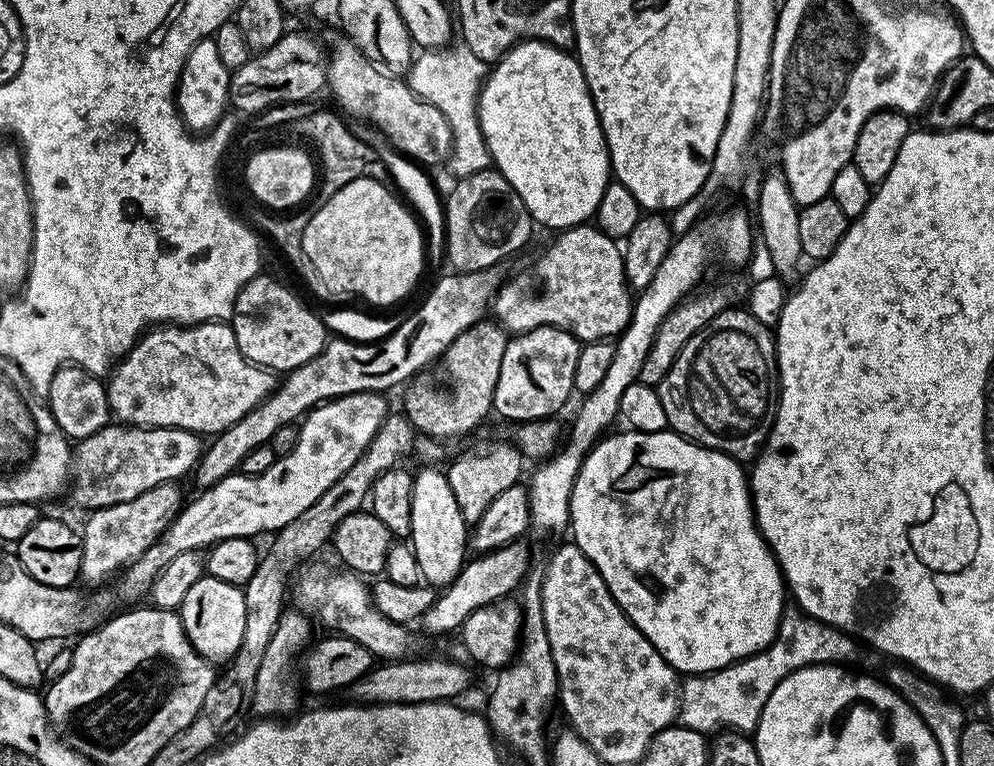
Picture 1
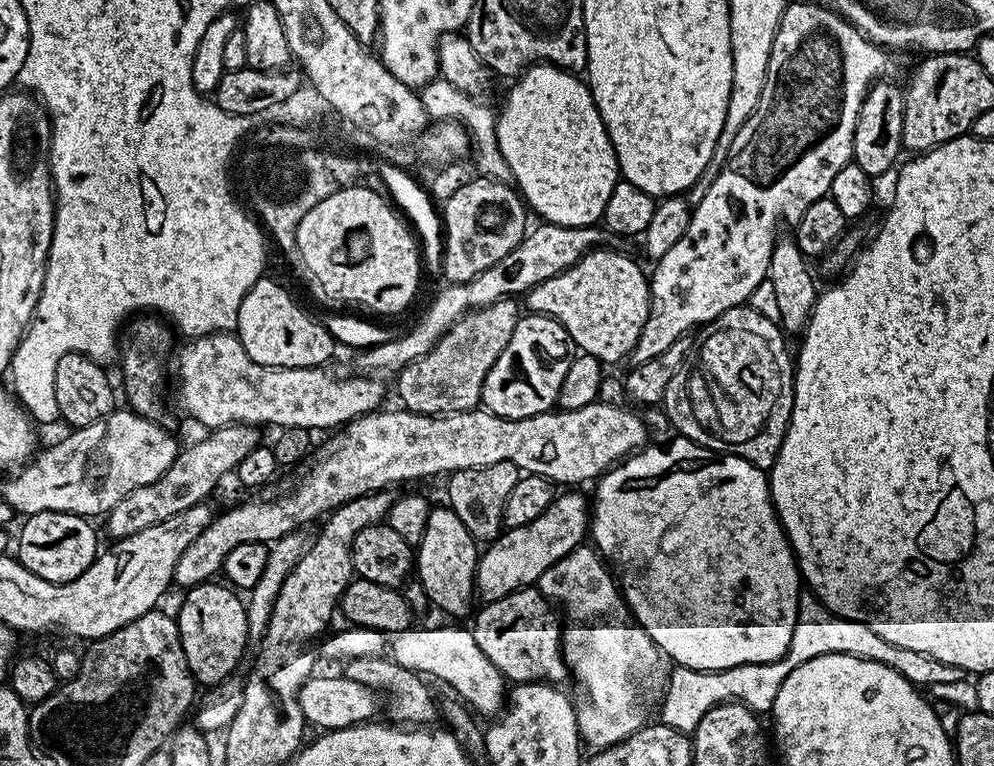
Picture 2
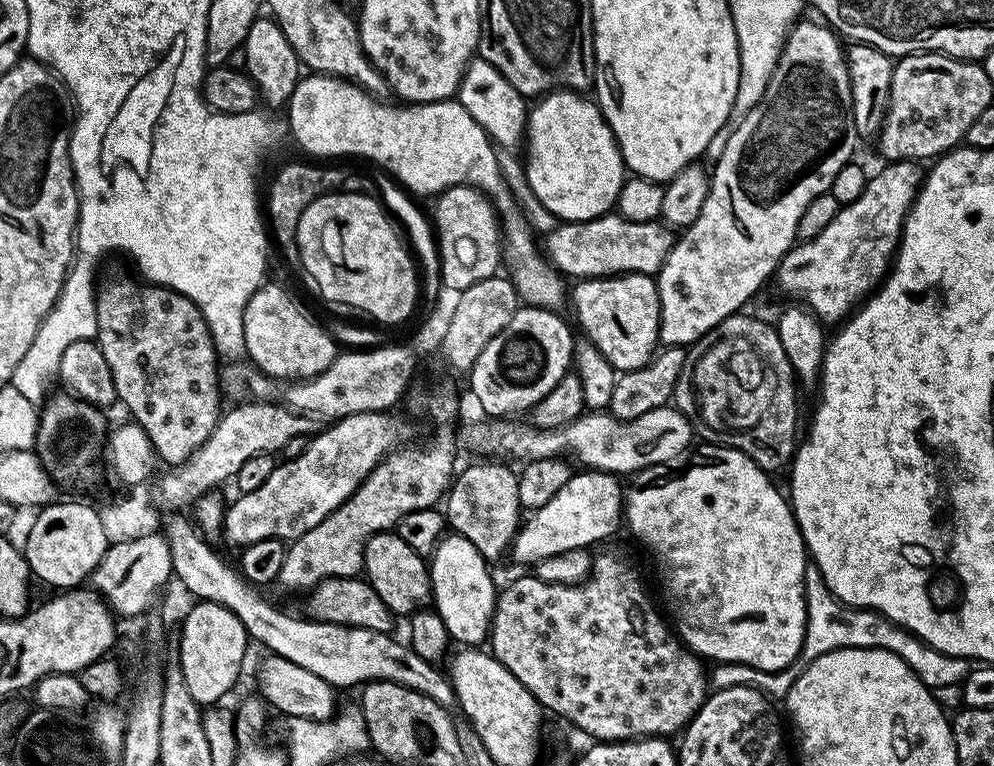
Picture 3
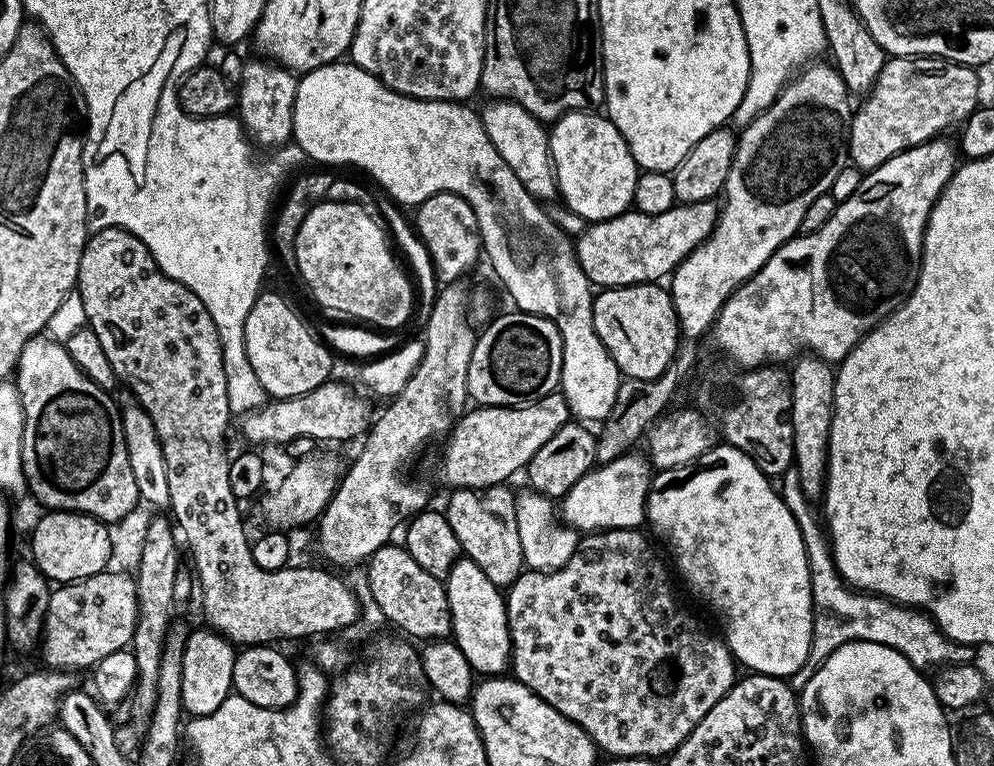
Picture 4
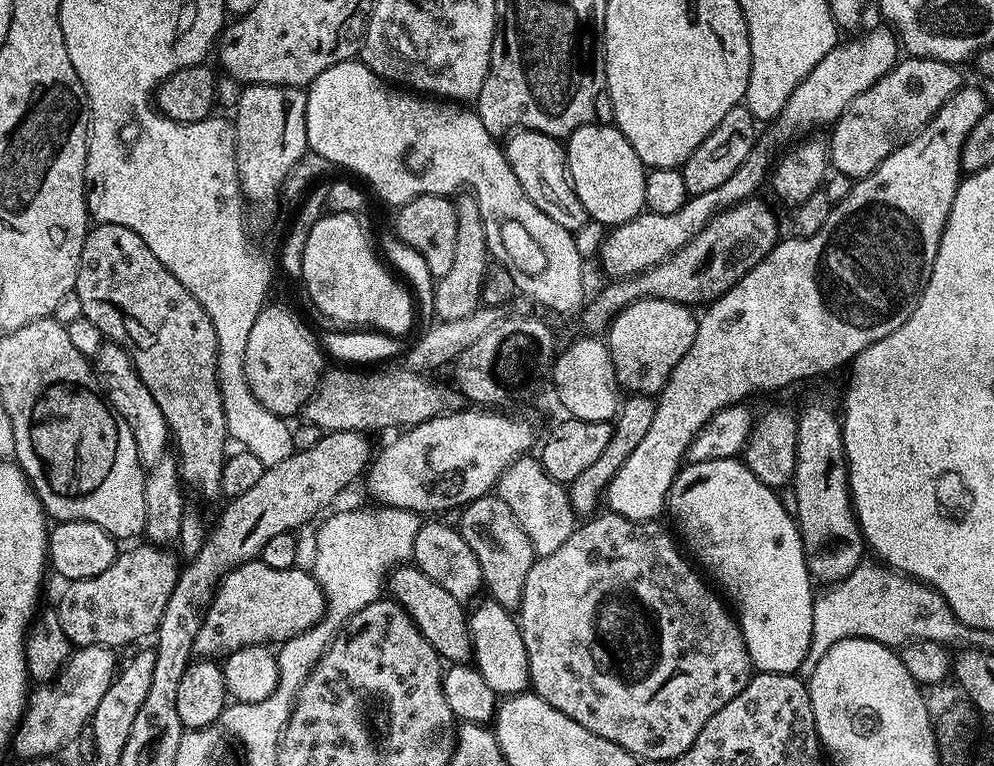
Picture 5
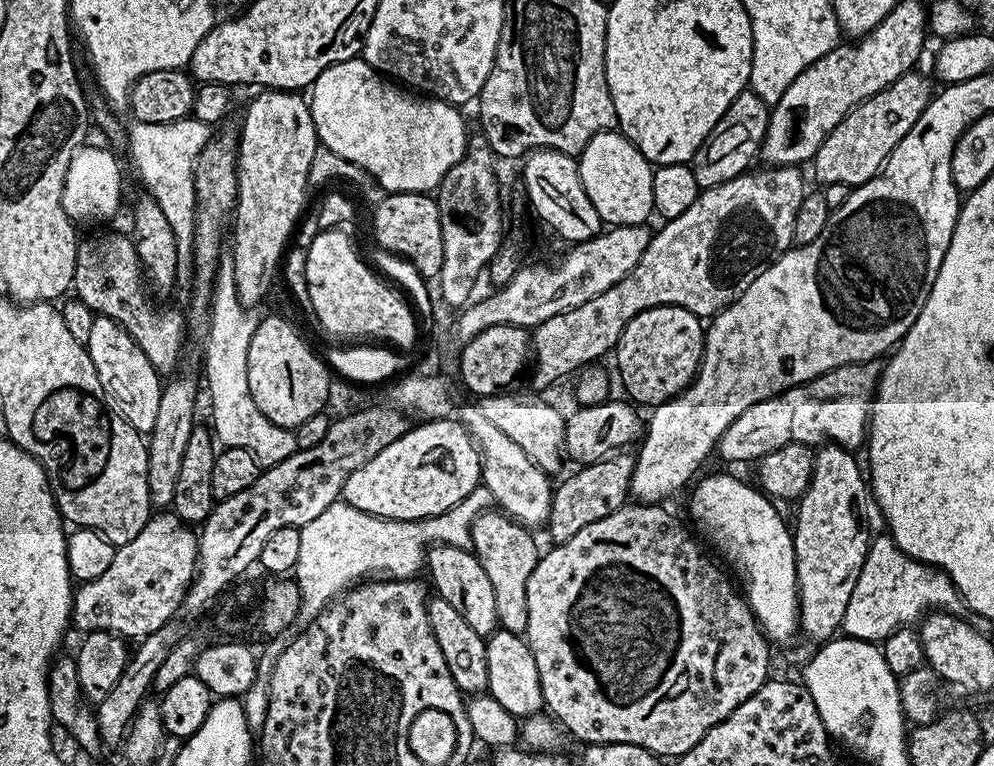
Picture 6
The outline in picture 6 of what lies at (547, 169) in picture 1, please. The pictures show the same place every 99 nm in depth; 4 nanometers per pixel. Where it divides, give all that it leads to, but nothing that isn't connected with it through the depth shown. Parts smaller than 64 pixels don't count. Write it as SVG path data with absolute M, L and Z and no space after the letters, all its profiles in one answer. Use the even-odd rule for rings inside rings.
M616 130L599 132L586 145L578 157L580 177L594 210L598 210L601 221L608 226L643 224L653 215L652 174L653 165L645 156Z

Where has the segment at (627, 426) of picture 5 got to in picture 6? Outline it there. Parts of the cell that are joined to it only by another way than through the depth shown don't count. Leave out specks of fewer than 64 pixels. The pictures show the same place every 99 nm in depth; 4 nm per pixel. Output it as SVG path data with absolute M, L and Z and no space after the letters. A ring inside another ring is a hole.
M628 450L613 452L604 460L577 467L561 484L555 485L552 493L551 512L546 531L552 535L553 545L566 542L578 534L578 530L598 522L629 503L632 491L632 475L636 469L636 456Z

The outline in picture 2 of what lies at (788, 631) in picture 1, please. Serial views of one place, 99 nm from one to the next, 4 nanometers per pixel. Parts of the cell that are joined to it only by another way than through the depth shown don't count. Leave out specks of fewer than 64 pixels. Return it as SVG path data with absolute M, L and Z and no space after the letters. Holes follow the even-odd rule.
M804 594L800 598L800 613L786 655L769 664L743 664L721 672L699 672L693 668L673 667L668 689L664 692L664 705L660 708L659 723L691 734L711 708L733 702L744 704L757 714L771 713L774 698L778 698L778 690L782 682L786 682L786 674L790 674L790 670L802 666L802 662L810 662L810 658L839 652L882 662L890 666L890 670L898 670L902 678L906 678L920 690L928 690L924 688L931 684L956 684L966 676L958 666L938 662L938 658L930 658L926 654L918 654L918 650L906 650L902 646L894 646L894 642L886 642L886 638L878 638L878 634L874 634L870 626L837 617L821 604L817 596Z

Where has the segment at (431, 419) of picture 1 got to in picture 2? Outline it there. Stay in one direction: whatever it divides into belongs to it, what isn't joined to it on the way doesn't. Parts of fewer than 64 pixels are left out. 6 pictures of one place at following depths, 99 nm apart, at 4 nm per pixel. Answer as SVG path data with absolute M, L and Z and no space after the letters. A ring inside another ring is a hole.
M500 297L484 307L469 309L436 341L426 355L400 369L396 390L407 411L448 415L473 411L479 404L486 374L510 342L522 312L513 297Z

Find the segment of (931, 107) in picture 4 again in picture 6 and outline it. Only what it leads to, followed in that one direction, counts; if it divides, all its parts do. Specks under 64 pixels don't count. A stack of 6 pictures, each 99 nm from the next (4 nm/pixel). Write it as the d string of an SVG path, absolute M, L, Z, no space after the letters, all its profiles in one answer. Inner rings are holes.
M916 70L907 72L878 94L863 100L858 107L851 108L846 118L842 118L842 122L834 126L834 130L822 142L814 157L816 176L821 185L865 184L883 168L894 146L898 146L898 142L906 138L910 126L918 122L922 110L926 110L934 95L934 88L928 85L927 78L918 73Z

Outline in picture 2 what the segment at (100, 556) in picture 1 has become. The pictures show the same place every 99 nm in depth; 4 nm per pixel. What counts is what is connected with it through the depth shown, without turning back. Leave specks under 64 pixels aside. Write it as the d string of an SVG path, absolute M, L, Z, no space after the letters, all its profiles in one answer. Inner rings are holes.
M228 424L207 433L205 440L192 444L189 448L181 447L176 453L174 462L158 482L150 482L150 486L142 486L131 492L118 506L114 506L106 514L108 532L112 538L138 534L138 530L146 530L146 526L154 526L174 514L196 504L207 501L208 495L220 484L224 475L235 473L238 462L250 454L250 450L261 447L261 429L251 424Z

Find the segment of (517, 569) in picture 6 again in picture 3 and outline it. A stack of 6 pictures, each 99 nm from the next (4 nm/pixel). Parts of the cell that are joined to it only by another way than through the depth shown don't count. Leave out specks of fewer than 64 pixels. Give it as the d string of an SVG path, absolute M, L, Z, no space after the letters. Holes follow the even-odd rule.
M504 462L484 463L488 464L472 464L459 469L446 493L446 524L455 535L471 542L485 560L495 562L503 552L505 555L511 549L522 523L522 509L517 473L511 472Z

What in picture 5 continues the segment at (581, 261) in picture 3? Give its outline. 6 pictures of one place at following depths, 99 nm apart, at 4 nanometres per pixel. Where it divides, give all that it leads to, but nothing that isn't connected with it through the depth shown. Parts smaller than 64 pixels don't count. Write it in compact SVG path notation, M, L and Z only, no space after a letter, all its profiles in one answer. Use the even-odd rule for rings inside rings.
M883 27L876 28L873 32L858 37L857 40L848 40L845 44L844 41L837 42L830 50L830 54L826 54L826 58L822 58L822 62L818 62L818 66L814 66L814 70L810 70L810 74L806 74L802 82L798 82L786 106L782 106L775 120L771 121L769 128L772 129L768 132L769 137L761 135L757 139L750 154L746 154L746 162L742 162L742 166L738 166L738 170L734 170L734 174L726 178L722 186L714 186L714 190L706 194L689 196L682 210L674 210L674 214L654 214L644 210L632 220L615 225L605 235L598 253L598 261L600 260L608 278L637 276L638 273L653 268L654 265L662 263L666 257L682 250L682 246L686 246L694 239L721 210L732 208L735 204L741 204L743 200L755 197L756 187L763 180L765 183L770 172L768 151L772 148L772 140L776 144L788 146L807 137L811 133L808 131L818 127L819 124L825 126L835 124L836 119L846 110L846 106L850 106L850 102L854 102L854 98L858 98L862 90L870 90L874 82L878 82L898 63L902 45L891 27Z

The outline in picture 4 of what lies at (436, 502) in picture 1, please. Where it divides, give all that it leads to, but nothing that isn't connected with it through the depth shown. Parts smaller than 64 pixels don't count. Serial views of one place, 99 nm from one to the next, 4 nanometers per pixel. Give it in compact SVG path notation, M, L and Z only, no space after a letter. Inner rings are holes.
M467 558L456 561L446 578L448 605L452 615L451 639L466 654L473 673L499 677L510 664L508 638L508 605L503 591L478 566ZM504 668L504 670L503 670ZM482 672L482 673L480 673Z

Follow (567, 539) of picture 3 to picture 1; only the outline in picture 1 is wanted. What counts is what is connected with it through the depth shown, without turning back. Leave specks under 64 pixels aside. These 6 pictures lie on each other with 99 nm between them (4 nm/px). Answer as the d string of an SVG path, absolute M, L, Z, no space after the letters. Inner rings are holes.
M513 542L495 548L493 552L483 553L479 558L469 559L461 568L459 574L452 579L452 583L443 589L444 592L435 597L432 605L424 611L422 625L428 632L440 636L443 632L452 632L463 629L466 618L474 614L487 604L495 604L497 600L511 597L523 585L529 575L528 552L523 548L523 543Z

